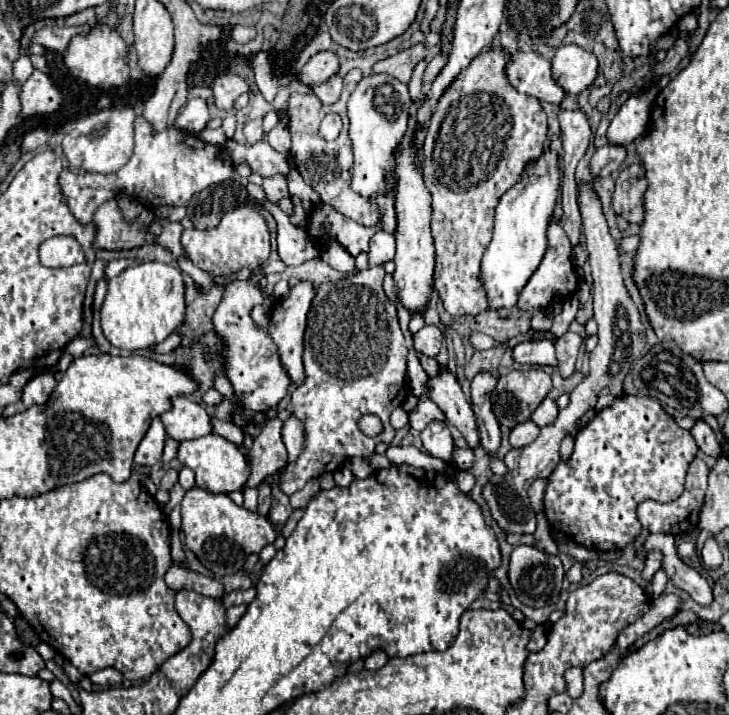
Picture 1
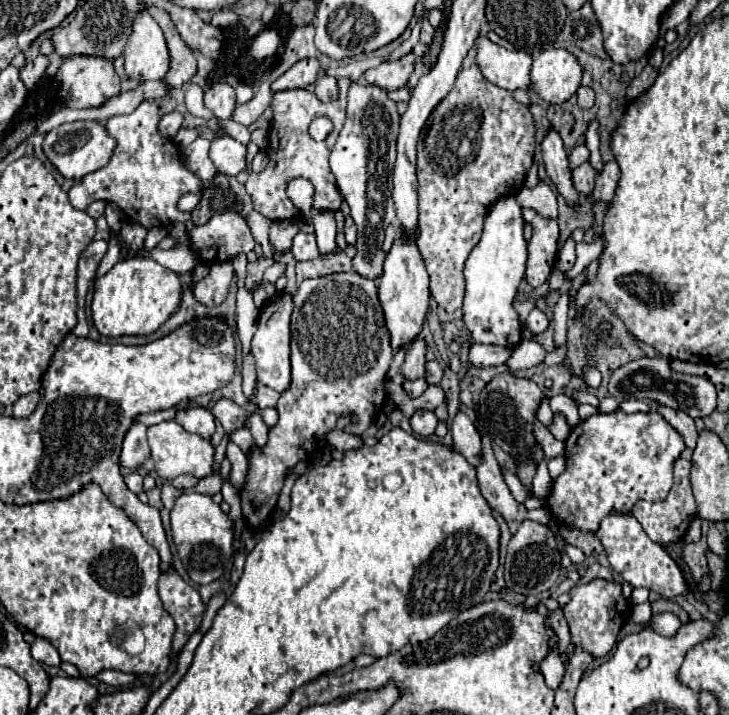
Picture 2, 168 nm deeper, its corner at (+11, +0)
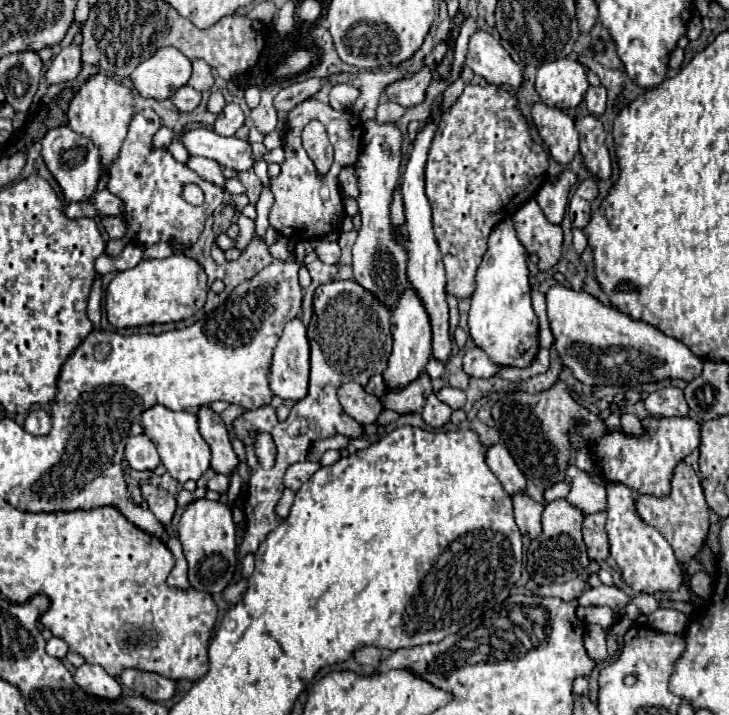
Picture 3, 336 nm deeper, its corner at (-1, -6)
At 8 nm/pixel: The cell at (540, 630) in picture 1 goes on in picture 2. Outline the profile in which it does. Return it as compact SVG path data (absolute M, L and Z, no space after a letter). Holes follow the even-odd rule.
M552 651L552 653L540 663L540 669L542 669L544 679L548 681L548 685L550 685L552 689L556 689L556 685L560 685L562 675L564 675L564 665L562 665L562 661L560 661L558 651Z

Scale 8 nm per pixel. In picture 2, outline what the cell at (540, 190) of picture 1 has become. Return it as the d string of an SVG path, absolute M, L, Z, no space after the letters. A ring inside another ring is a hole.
M514 197L500 199L492 205L490 213L484 221L484 231L480 243L472 249L466 267L466 295L462 305L462 319L474 343L484 345L502 345L512 349L522 339L522 323L514 309L514 297L518 291L520 281L524 279L526 269L526 239L524 239L524 219L522 207L516 203Z

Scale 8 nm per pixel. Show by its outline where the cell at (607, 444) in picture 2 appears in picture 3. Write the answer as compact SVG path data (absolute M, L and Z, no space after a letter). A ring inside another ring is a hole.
M646 417L642 419L644 433L628 435L622 431L608 431L600 439L590 441L588 449L592 451L592 461L600 467L600 473L608 483L622 483L634 489L638 495L664 497L672 491L672 475L674 467L688 457L700 445L700 427L690 417Z

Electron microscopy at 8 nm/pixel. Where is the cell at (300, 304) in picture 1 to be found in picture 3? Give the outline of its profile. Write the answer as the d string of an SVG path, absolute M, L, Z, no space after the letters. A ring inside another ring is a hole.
M296 317L284 325L270 365L270 389L280 399L300 401L308 393L310 349L306 327Z

